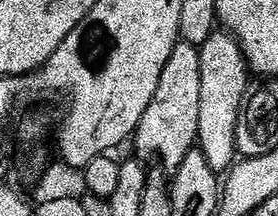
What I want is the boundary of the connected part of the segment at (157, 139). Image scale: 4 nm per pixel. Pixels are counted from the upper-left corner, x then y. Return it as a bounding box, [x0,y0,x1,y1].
[133,41,201,171]

